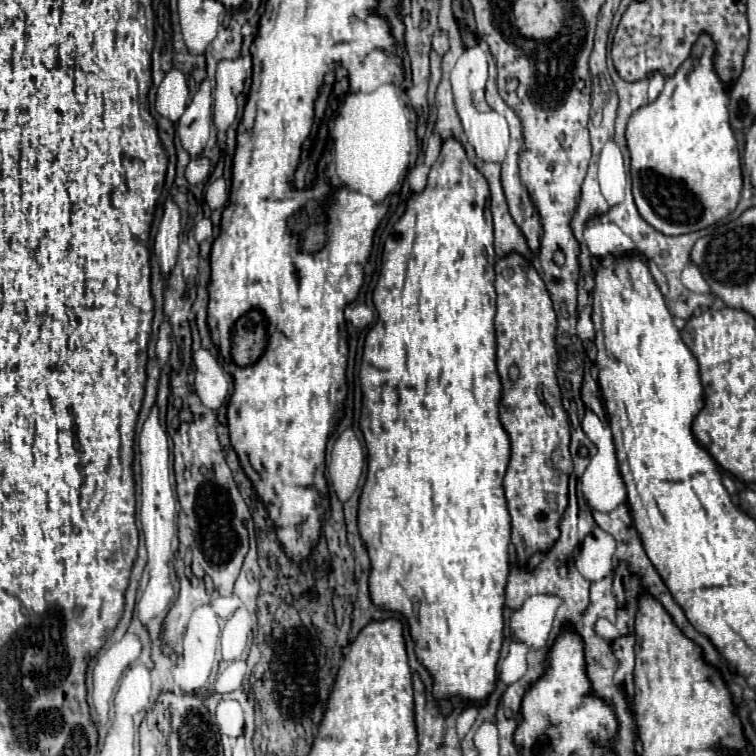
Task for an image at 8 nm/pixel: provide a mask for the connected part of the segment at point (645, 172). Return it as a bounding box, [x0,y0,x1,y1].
[627,34,741,236]

